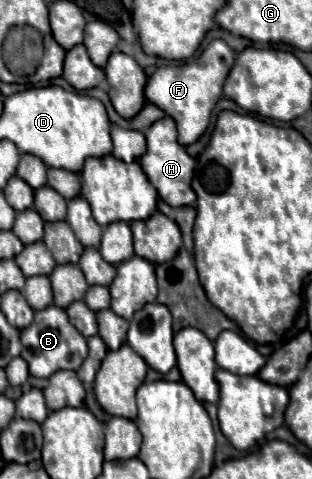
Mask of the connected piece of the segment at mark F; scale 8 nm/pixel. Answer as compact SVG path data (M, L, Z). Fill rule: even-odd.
M212 40L200 58L180 64L158 68L146 84L146 100L162 108L178 124L178 140L188 146L196 142L210 124L210 112L222 96L222 84L234 64L234 50L224 40Z

